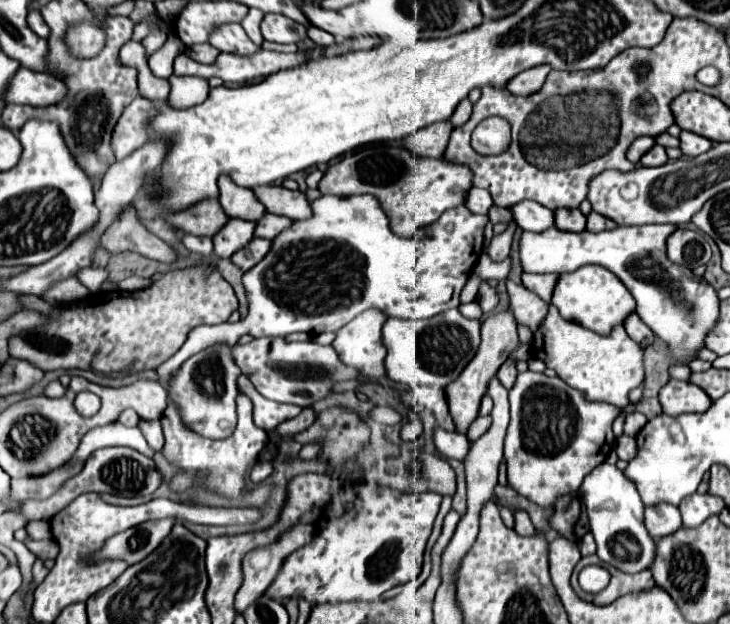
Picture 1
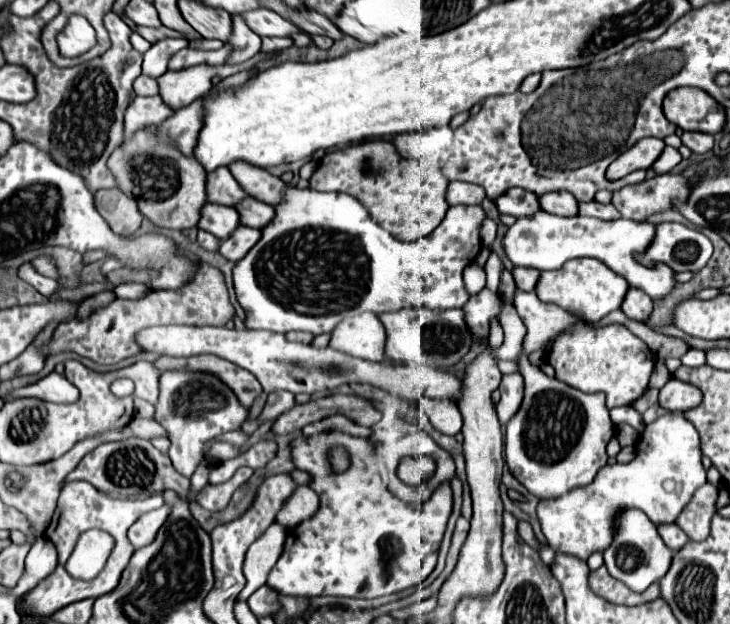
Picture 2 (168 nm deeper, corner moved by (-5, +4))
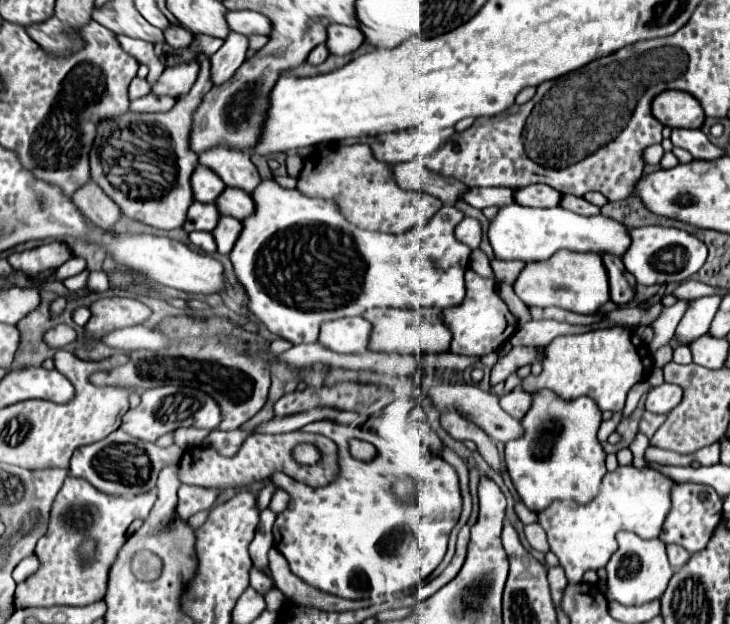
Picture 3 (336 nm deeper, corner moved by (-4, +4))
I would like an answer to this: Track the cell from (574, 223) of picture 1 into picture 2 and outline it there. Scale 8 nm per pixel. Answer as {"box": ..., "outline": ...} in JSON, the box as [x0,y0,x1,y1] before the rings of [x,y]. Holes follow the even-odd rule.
{"box":[538,191,578,217],"outline":[[[550,191],[538,197],[538,203],[542,207],[542,211],[554,213],[554,215],[562,215],[562,217],[570,217],[578,213],[578,201],[574,199],[574,195],[566,193],[566,191]]]}

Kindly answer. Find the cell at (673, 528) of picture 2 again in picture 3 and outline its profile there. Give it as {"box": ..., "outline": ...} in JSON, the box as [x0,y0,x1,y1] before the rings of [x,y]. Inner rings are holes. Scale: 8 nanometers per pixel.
{"box":[667,545,691,571],"outline":[[[667,545],[667,555],[669,555],[669,563],[673,565],[673,569],[677,571],[679,567],[683,567],[687,563],[687,559],[691,557],[687,551],[683,551],[677,545]]]}

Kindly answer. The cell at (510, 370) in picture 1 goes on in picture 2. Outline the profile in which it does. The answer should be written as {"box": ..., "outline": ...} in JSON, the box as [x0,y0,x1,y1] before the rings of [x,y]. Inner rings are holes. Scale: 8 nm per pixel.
{"box":[496,373,524,425],"outline":[[[512,373],[512,375],[504,375],[502,383],[500,383],[500,401],[496,405],[496,413],[502,425],[506,425],[518,411],[522,397],[524,397],[524,379],[520,373]]]}

